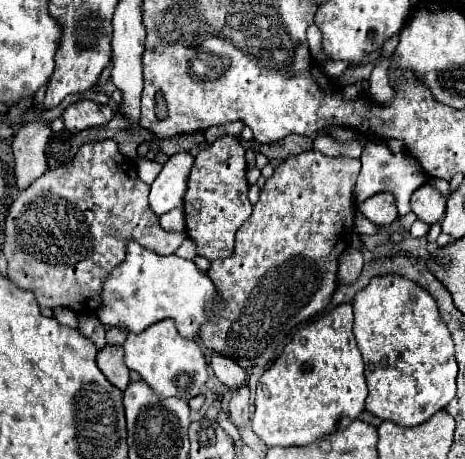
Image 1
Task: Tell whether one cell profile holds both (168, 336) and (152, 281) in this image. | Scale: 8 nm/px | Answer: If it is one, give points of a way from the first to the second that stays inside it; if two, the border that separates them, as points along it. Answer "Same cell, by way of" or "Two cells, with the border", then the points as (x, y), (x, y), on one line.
Two cells, with the border (119, 328), (124, 327), (138, 333), (148, 328), (148, 326), (160, 322), (160, 320), (171, 318), (176, 323), (178, 332), (184, 338), (198, 340)

